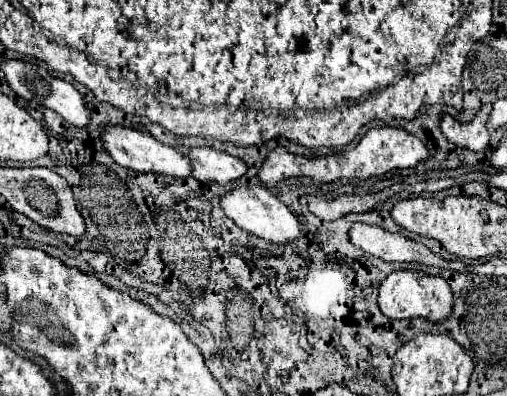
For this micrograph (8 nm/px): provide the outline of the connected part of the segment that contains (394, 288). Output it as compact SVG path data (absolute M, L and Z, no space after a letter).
M393 271L379 287L379 307L383 315L391 319L423 317L431 323L439 323L451 317L453 295L447 281L441 277L429 277L419 271Z

